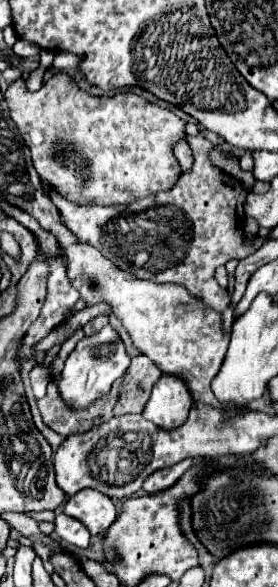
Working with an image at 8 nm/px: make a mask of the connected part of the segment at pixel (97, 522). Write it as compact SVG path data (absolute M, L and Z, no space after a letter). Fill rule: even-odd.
M83 489L69 497L65 503L65 513L73 519L79 519L91 531L91 535L107 531L117 519L113 501L95 489Z

